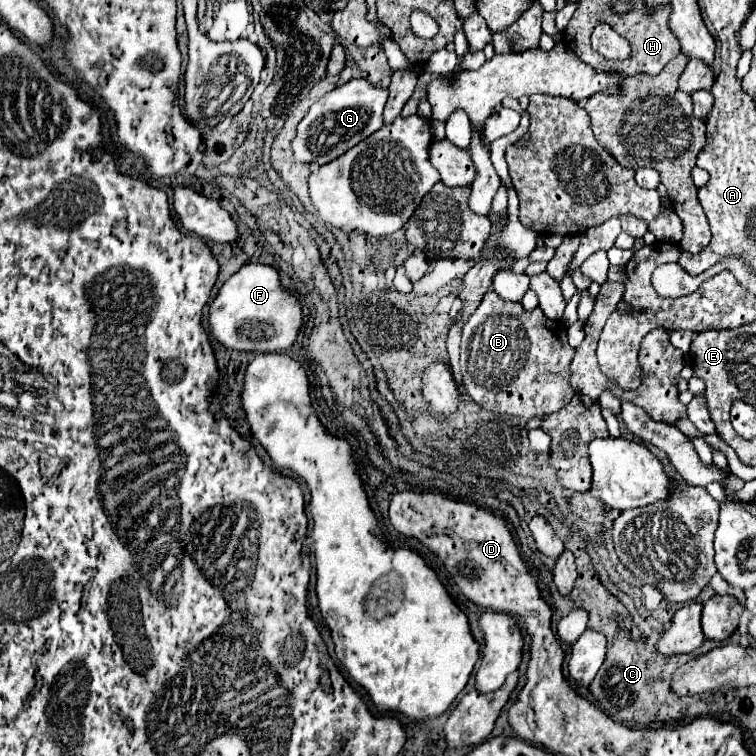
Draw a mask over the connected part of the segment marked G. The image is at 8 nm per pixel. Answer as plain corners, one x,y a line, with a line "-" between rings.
352,79
348,83
344,83
342,87
336,87
334,91
326,93
324,97
320,97
308,111
308,115
302,119
304,123
298,125
298,133
294,139
294,151
296,157
306,161
314,157
314,153
306,153
304,147
312,147
308,143
312,131
312,123
328,123
328,157
340,157
342,153
346,153
348,149
352,149
356,143
364,141
368,135
372,135
374,131
378,131
384,125
382,119
382,111
388,99
388,89
378,87
378,85
370,85
366,79

